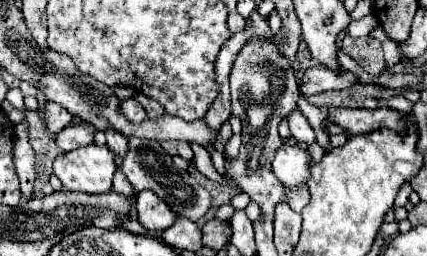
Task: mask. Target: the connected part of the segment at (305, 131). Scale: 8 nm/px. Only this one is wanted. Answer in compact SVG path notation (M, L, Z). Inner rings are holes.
M292 111L292 113L288 115L288 125L290 125L290 133L292 133L294 139L304 141L306 145L312 145L312 143L316 141L310 123L306 121L306 117L304 117L300 111Z

